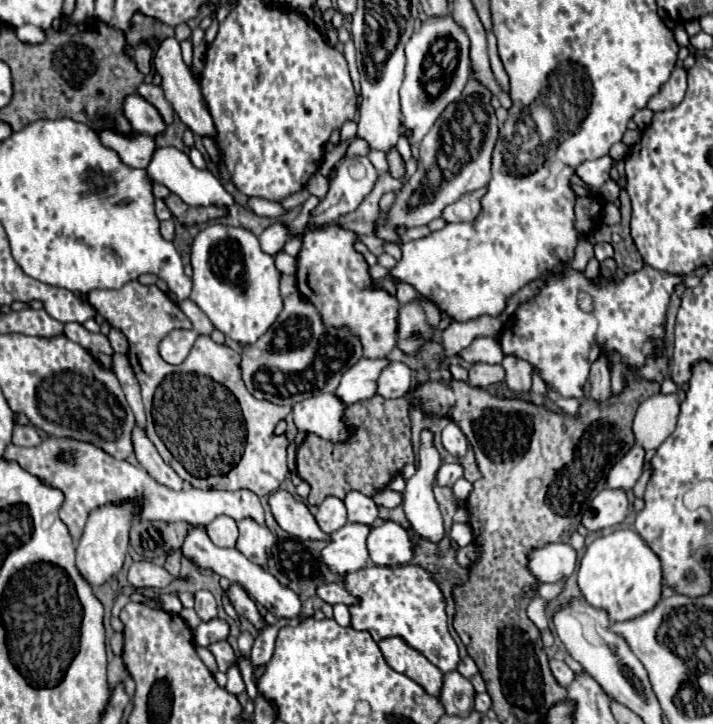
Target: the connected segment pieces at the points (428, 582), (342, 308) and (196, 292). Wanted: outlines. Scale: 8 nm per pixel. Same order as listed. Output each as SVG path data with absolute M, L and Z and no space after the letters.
M369 562L359 572L347 574L341 586L359 600L357 604L349 606L351 628L369 632L375 642L399 636L411 648L421 652L443 674L457 668L459 648L449 632L447 612L445 612L447 600L439 582L435 580L435 574L421 568L419 564L389 568Z
M339 226L303 234L303 250L297 256L299 292L319 308L327 326L347 326L363 340L365 358L385 358L397 342L397 318L401 304L395 296L371 288L365 258L353 248L355 234Z
M213 224L201 230L191 248L193 292L191 300L209 316L213 326L239 344L257 342L283 310L279 276L273 256L267 256L257 236L245 228Z

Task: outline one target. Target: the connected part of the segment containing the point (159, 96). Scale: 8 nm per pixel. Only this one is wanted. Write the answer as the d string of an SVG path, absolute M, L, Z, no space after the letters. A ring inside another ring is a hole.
M141 86L139 88L139 96L143 96L149 104L153 104L159 110L159 114L161 114L161 118L163 118L165 124L173 122L173 114L175 112L173 112L169 100L163 96L161 86Z

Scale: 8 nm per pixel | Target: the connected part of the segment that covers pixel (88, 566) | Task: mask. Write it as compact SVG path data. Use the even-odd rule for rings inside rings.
M107 504L91 512L81 542L77 546L77 570L93 588L103 586L123 568L123 560L129 550L129 528L135 512L137 512L135 504L121 504L121 506Z

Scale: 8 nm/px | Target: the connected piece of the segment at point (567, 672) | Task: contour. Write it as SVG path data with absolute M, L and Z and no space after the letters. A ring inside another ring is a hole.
M551 660L551 672L553 672L553 676L555 676L555 680L563 686L563 688L567 688L569 684L571 684L571 680L573 680L573 672L571 672L571 668L565 664L565 662L559 662L559 660Z

